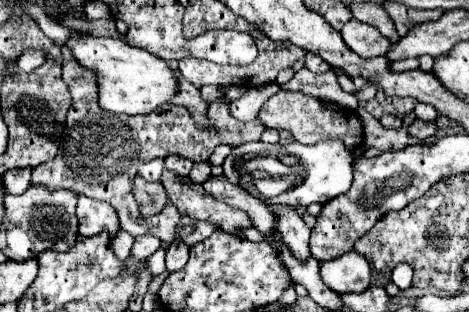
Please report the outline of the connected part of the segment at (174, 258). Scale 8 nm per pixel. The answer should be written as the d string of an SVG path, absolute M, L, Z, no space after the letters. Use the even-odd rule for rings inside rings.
M174 240L174 242L166 248L166 270L168 270L168 272L182 270L184 264L188 262L188 252L190 252L190 248L188 248L184 242Z

